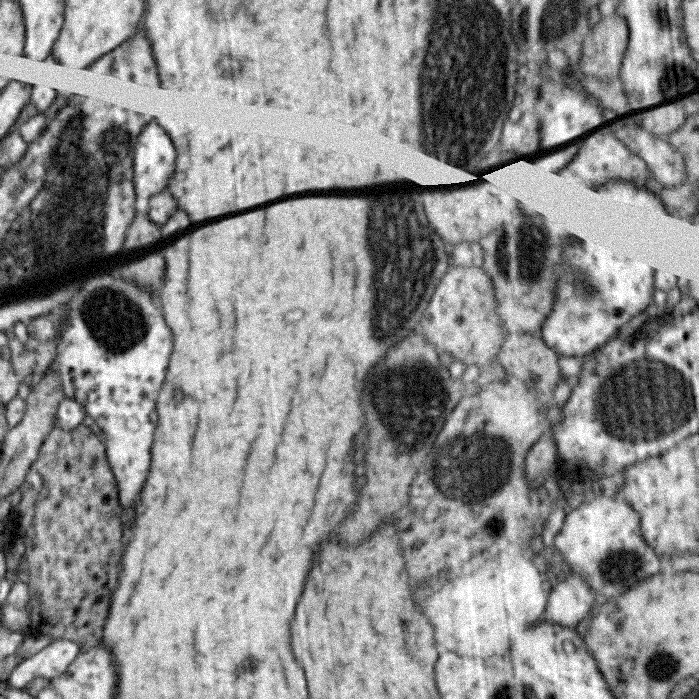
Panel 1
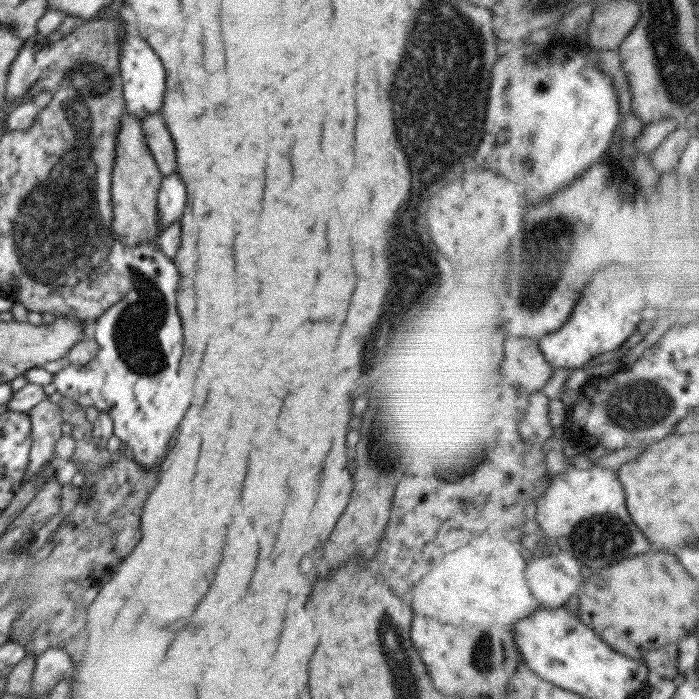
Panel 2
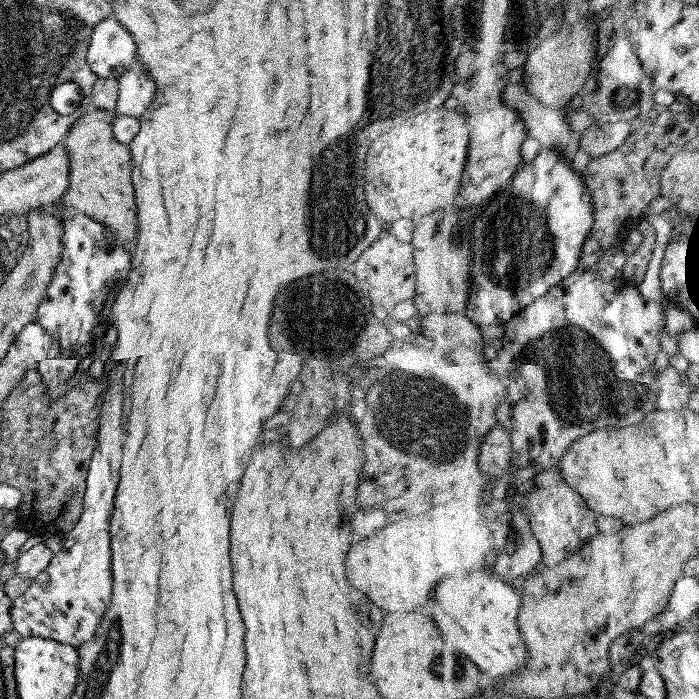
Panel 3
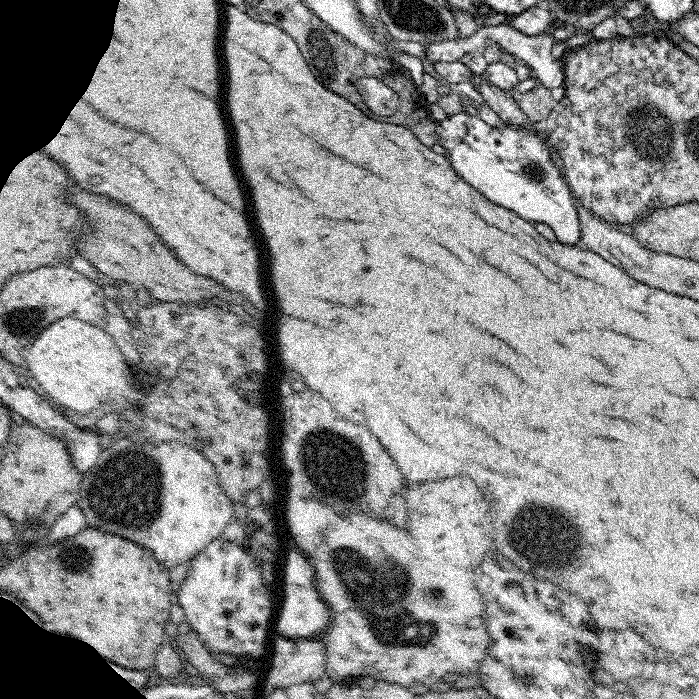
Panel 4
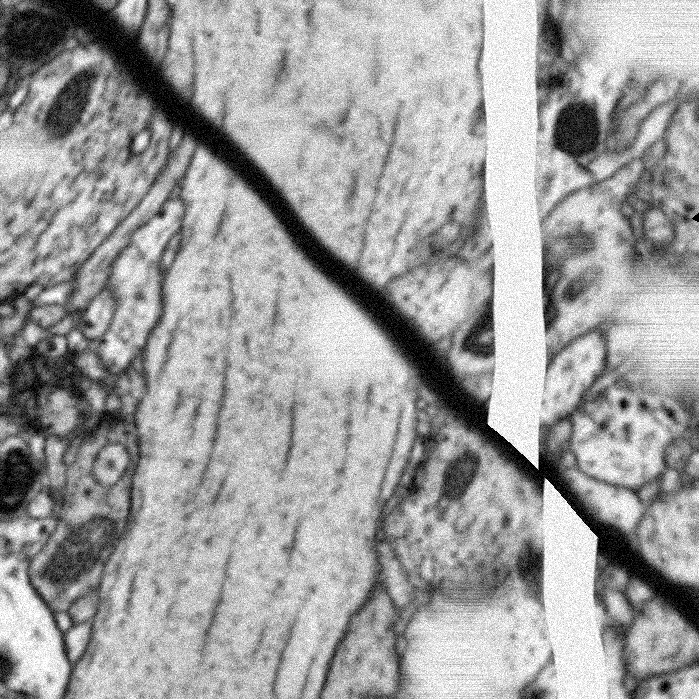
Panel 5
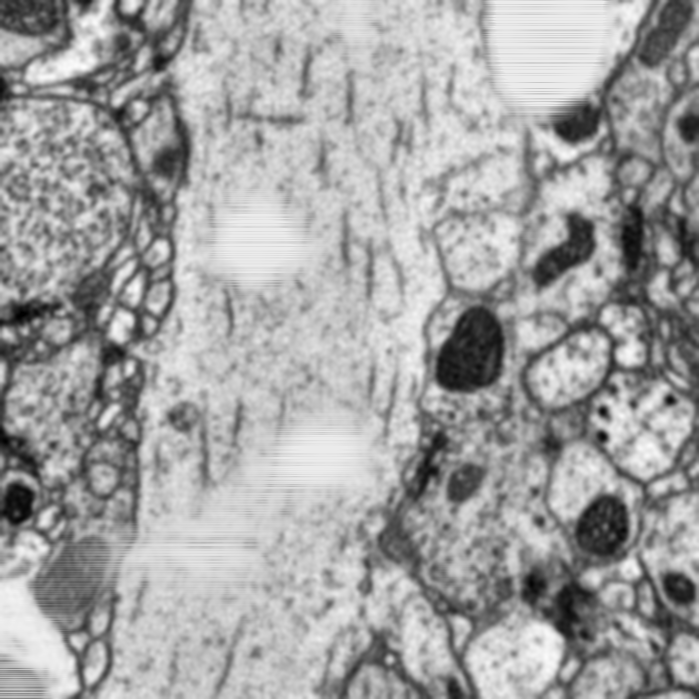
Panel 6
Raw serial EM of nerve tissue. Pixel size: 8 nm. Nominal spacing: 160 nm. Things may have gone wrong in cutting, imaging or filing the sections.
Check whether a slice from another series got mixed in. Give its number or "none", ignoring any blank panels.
none

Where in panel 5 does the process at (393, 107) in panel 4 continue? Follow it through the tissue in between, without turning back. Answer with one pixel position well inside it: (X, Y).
(110, 466)

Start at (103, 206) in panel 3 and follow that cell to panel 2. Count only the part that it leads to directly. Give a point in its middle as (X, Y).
(135, 180)

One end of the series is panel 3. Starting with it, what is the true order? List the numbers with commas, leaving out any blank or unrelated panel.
3, 1, 2, 4, 5, 6

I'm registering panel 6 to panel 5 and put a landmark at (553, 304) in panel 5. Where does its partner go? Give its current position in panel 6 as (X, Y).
(561, 274)

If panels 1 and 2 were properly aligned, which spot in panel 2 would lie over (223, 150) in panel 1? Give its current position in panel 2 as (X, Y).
(217, 100)

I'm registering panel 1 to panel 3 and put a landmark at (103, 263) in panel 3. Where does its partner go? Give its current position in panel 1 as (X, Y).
(141, 349)

